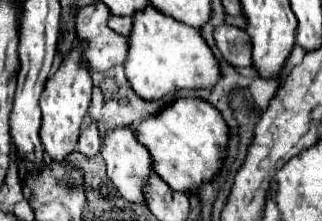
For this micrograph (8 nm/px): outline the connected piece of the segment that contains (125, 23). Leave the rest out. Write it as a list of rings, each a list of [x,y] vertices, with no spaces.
[[[111,17],[109,19],[109,27],[113,29],[113,31],[117,31],[119,35],[123,35],[123,37],[129,37],[131,35],[131,29],[133,29],[133,17]]]

